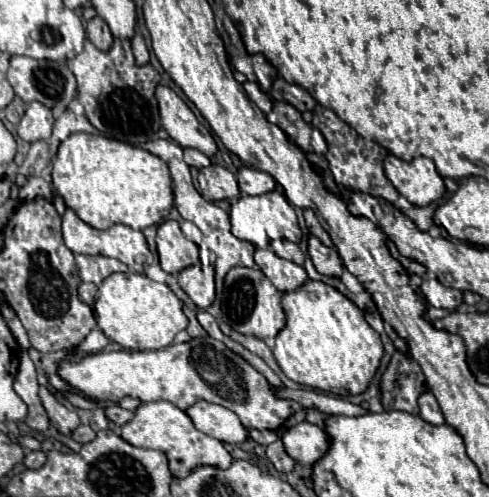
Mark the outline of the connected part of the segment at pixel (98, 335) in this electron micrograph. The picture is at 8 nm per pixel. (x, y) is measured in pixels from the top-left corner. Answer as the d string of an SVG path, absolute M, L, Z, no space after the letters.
M94 329L94 331L88 333L86 341L82 341L82 345L78 345L78 351L82 351L82 353L98 353L106 345L108 345L108 337L102 331Z

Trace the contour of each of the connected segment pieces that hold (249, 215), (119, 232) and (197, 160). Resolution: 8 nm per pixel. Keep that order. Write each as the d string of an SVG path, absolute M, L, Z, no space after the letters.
M268 191L264 195L242 195L230 205L228 215L230 215L230 223L232 223L232 235L242 241L250 241L256 247L262 245L262 233L266 233L270 241L284 239L284 237L294 243L302 241L298 217L296 217L292 205L288 205L288 199L278 191Z
M66 207L66 213L62 215L62 235L64 235L64 243L72 253L84 253L84 255L106 255L106 257L114 257L118 261L122 261L124 265L128 265L130 271L136 273L144 273L144 265L150 265L154 261L146 239L142 235L142 231L134 231L126 225L112 225L106 231L94 229L90 225L86 225L70 207Z
M184 149L184 161L190 167L196 167L196 169L210 165L210 159L202 151L198 151L198 149Z

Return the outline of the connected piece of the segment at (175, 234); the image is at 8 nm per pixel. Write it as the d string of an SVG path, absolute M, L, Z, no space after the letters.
M164 221L157 228L156 249L160 267L166 273L180 273L198 263L198 245L188 241L176 221Z

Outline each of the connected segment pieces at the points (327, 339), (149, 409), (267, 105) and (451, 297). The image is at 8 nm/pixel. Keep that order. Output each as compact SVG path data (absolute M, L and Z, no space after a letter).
M312 279L284 293L282 307L286 325L276 335L274 357L286 377L322 393L340 397L361 394L384 355L380 335L366 323L364 313L332 285Z
M168 401L140 403L138 409L134 411L132 421L122 425L122 439L134 447L164 451L170 463L170 473L174 477L186 477L196 467L202 467L202 465L214 465L218 469L228 469L232 463L232 457L226 451L222 441L198 431L194 423L190 421L190 417Z
M246 81L246 83L244 83L244 89L246 89L248 97L258 105L258 109L262 109L264 113L270 113L270 109L272 109L272 99L270 99L268 93L264 93L264 91L260 89L258 83Z
M424 277L420 285L420 293L432 307L454 311L462 303L462 293L458 289L442 285L436 277Z

